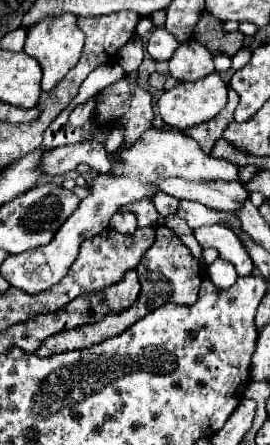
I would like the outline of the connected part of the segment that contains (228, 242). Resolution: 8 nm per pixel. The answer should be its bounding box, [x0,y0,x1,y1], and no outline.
[196,226,254,276]

